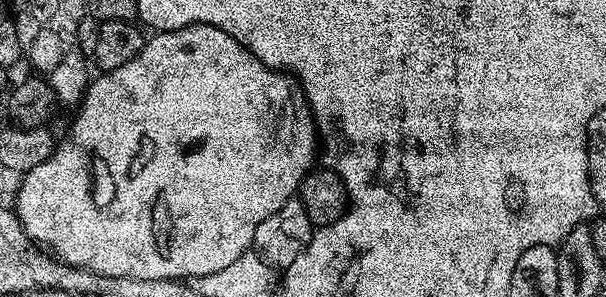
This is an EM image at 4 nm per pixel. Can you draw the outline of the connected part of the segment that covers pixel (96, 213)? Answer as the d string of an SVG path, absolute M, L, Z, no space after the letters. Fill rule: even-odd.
M189 25L176 31L154 33L147 40L145 47L140 51L140 55L136 55L136 59L124 63L124 67L107 69L99 72L97 75L99 77L95 76L90 84L86 86L86 94L84 94L80 104L77 106L76 112L78 114L75 115L74 122L70 125L70 137L64 138L63 141L61 138L57 142L54 153L48 155L48 159L44 159L44 163L40 163L40 167L32 167L28 170L21 178L22 186L18 189L16 212L18 222L22 225L26 236L30 238L31 242L37 243L39 246L49 247L52 250L53 256L67 267L84 269L87 273L97 273L100 277L111 279L115 277L127 277L127 279L140 279L141 281L144 279L170 279L176 281L179 279L191 279L198 276L210 275L213 272L221 271L228 267L229 264L235 263L236 259L239 259L240 256L248 252L254 243L256 227L260 223L264 223L264 219L268 219L268 215L280 211L280 207L284 207L284 203L295 200L302 181L306 178L307 173L315 168L316 162L314 162L314 156L320 153L320 134L318 126L314 123L314 116L310 113L310 104L305 99L301 85L298 84L297 80L291 74L277 69L269 69L264 63L260 63L260 59L256 59L256 55L252 55L239 41L232 39L232 35L220 31L215 25Z

